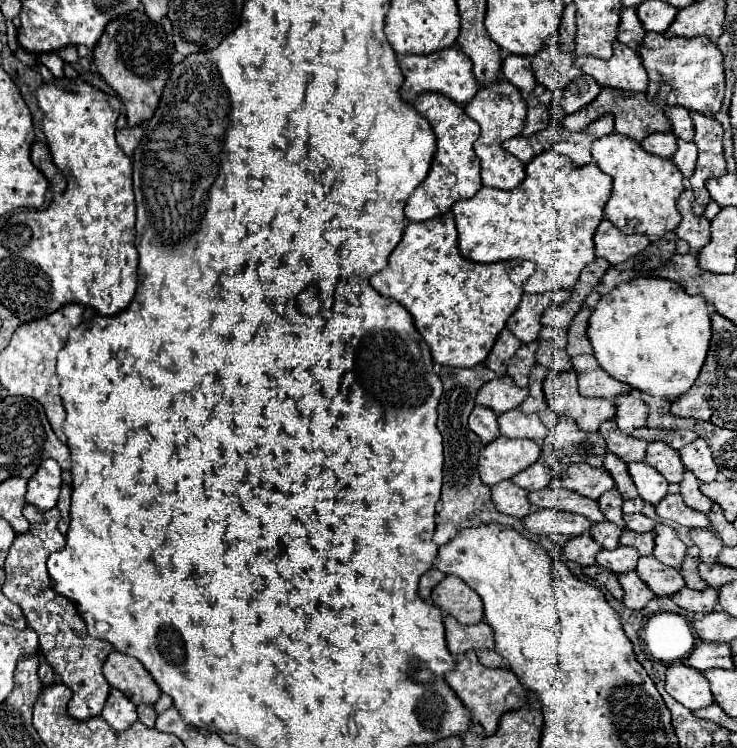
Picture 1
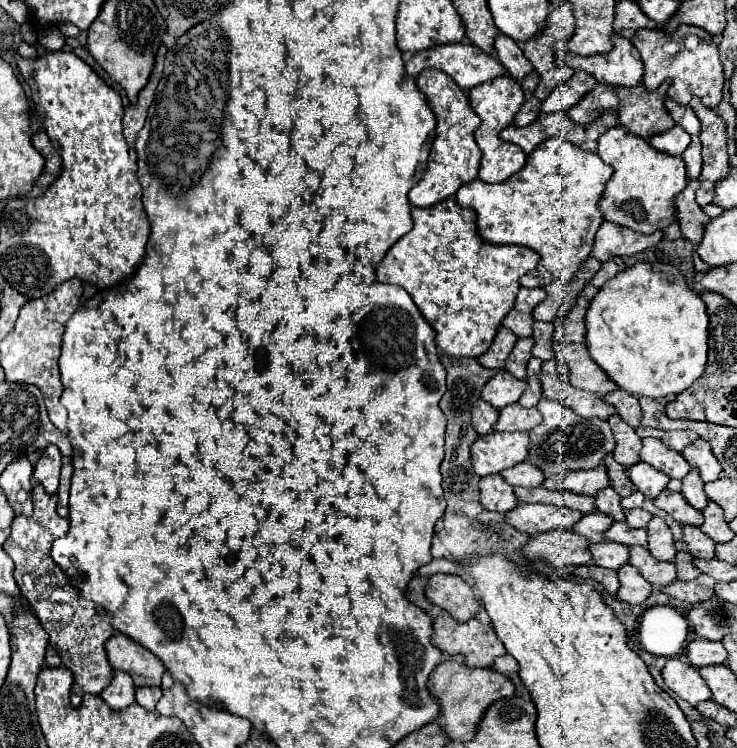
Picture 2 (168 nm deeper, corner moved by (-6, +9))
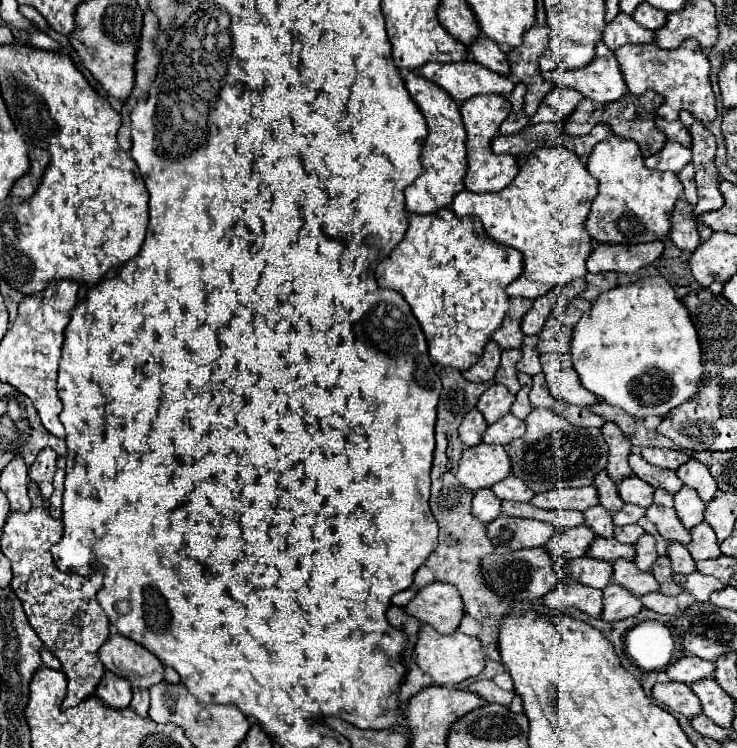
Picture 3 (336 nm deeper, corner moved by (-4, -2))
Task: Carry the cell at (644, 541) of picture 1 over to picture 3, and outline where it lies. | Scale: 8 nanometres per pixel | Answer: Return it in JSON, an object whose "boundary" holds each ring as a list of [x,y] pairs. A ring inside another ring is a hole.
{"boundary":[[[595,539],[593,545],[589,547],[587,555],[593,555],[595,559],[603,559],[603,561],[615,561],[615,559],[635,559],[635,547],[633,545],[625,545],[619,543],[617,539]]]}

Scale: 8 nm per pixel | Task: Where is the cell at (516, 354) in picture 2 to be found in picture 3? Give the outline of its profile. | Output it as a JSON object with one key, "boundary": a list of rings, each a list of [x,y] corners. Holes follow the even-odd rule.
{"boundary":[[[507,349],[501,355],[501,365],[495,373],[495,381],[503,383],[511,393],[519,393],[519,381],[517,381],[517,361],[521,359],[521,349]]]}

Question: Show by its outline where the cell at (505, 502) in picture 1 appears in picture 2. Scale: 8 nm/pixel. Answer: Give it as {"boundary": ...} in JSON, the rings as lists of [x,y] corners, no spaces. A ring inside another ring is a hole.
{"boundary":[[[499,474],[481,478],[479,490],[481,490],[481,504],[485,510],[495,510],[505,514],[519,504],[517,496],[513,494],[513,488],[505,484],[505,480]]]}

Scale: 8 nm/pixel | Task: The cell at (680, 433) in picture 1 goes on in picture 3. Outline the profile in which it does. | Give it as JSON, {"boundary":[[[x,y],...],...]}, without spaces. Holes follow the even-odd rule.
{"boundary":[[[643,447],[641,455],[649,463],[653,463],[657,467],[665,467],[665,469],[677,469],[679,465],[689,461],[689,455],[685,455],[681,451],[675,451],[675,449],[651,449],[651,447]]]}

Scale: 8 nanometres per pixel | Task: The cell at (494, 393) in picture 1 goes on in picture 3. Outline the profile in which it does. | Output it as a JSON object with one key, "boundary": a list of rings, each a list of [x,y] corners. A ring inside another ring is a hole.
{"boundary":[[[493,383],[477,401],[477,409],[483,413],[485,421],[491,425],[499,417],[505,417],[509,413],[509,407],[513,401],[515,401],[515,395],[511,395],[511,391],[507,391],[507,387]]]}

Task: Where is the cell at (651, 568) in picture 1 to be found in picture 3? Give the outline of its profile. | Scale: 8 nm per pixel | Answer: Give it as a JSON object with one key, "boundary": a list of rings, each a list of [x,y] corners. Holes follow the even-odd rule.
{"boundary":[[[617,559],[613,563],[613,581],[617,581],[619,585],[623,585],[625,589],[639,597],[659,591],[659,583],[655,583],[653,575],[639,571],[639,567],[635,567],[635,563],[627,559]]]}

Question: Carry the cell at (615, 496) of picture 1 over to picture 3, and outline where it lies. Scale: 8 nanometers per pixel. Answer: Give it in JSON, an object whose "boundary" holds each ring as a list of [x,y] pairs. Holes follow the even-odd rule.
{"boundary":[[[595,505],[595,507],[589,507],[587,511],[583,511],[585,515],[585,525],[591,527],[595,531],[597,537],[605,537],[605,539],[611,539],[613,537],[613,517],[609,511],[603,511],[603,507]]]}

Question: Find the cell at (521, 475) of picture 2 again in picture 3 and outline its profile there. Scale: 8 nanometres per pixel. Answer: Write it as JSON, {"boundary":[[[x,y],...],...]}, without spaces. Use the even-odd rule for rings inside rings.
{"boundary":[[[515,475],[505,477],[503,481],[495,483],[491,489],[493,489],[493,493],[495,493],[501,501],[503,501],[503,499],[511,499],[511,501],[531,501],[533,495],[535,495],[521,479],[515,479]]]}

